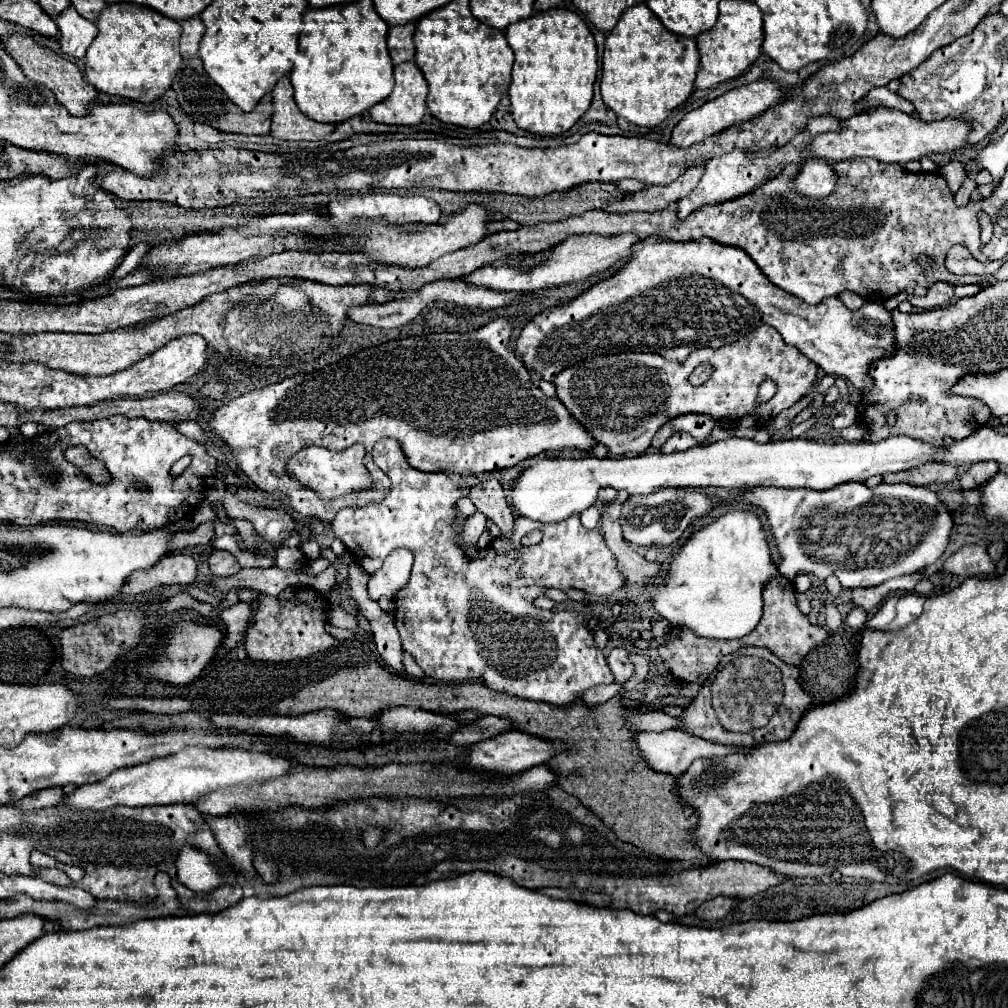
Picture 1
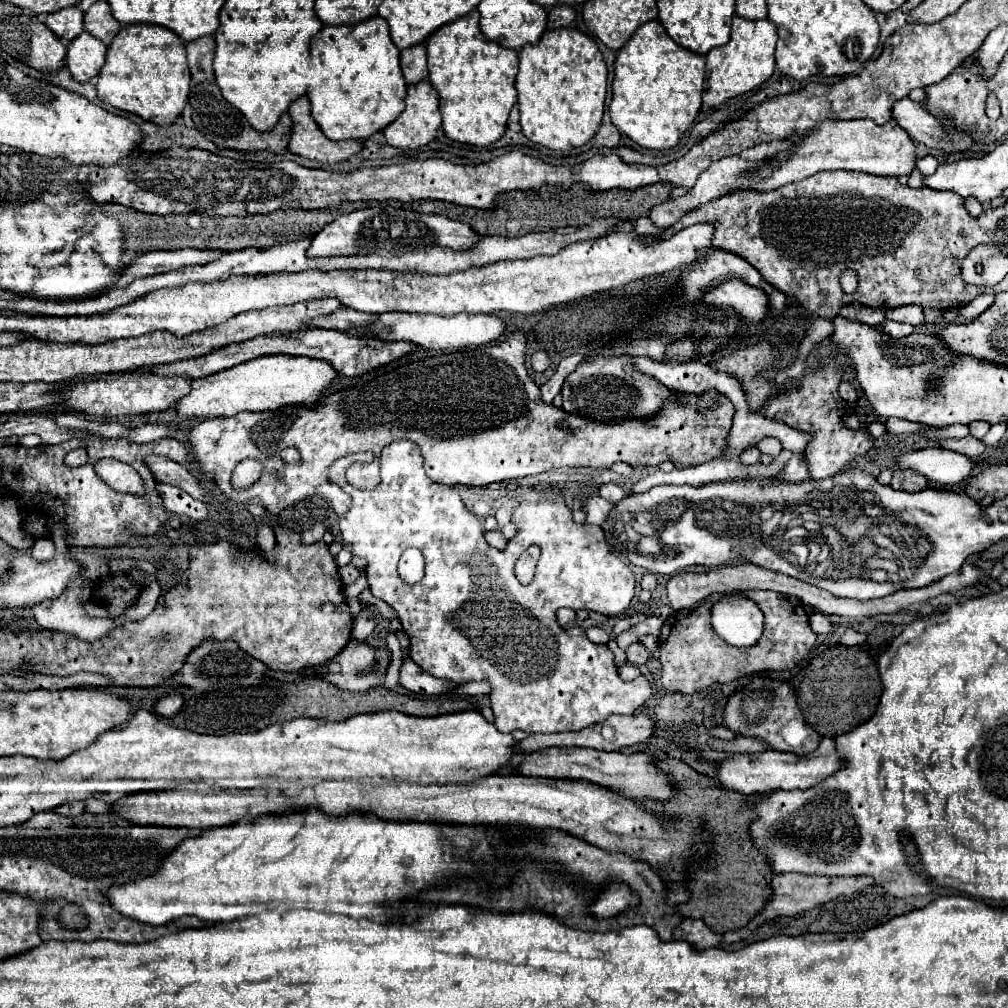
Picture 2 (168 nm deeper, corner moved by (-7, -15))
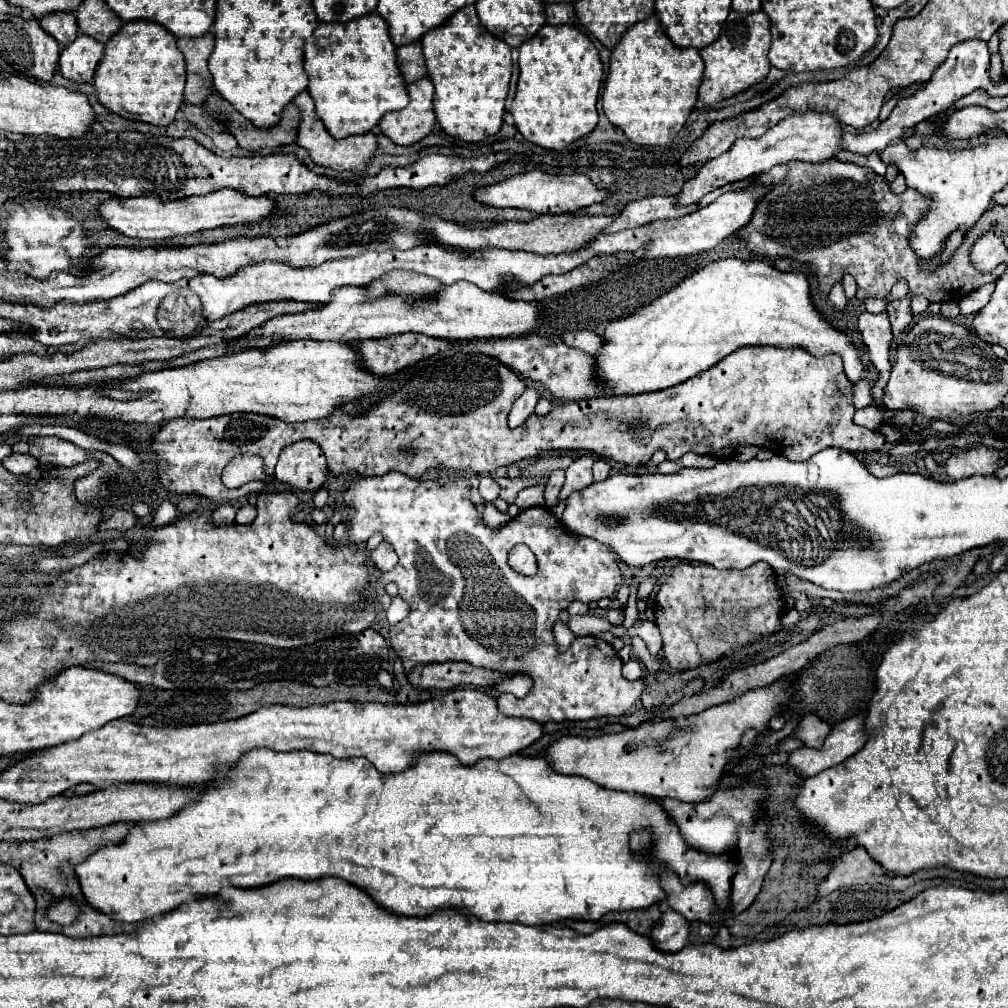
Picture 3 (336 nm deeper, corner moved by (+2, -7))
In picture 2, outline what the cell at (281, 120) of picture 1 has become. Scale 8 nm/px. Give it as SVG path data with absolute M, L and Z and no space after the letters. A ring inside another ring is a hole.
M299 97L291 103L289 115L293 119L293 131L289 139L289 151L305 159L321 163L339 163L361 151L363 141L331 141L319 131L311 117L311 105L307 97Z

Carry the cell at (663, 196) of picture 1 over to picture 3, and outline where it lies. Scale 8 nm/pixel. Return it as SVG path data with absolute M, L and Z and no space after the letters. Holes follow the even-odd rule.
M806 113L806 115L792 115L778 125L774 125L770 131L766 131L758 139L738 139L730 151L724 155L710 159L706 165L700 167L698 175L684 183L680 197L680 205L692 205L698 203L706 193L724 187L734 181L742 181L752 175L762 175L770 167L778 163L790 163L790 161L808 161L808 163L822 163L828 161L834 153L840 149L842 139L842 127L840 121L834 115L828 113Z

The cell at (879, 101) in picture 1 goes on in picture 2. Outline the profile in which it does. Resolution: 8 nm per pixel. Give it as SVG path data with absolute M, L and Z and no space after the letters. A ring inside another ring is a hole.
M901 99L893 107L893 119L911 135L913 141L927 145L929 149L945 151L945 153L957 153L967 151L971 147L971 137L963 135L961 129L953 127L951 131L945 131L943 125L929 115L921 103L915 103L911 99Z

